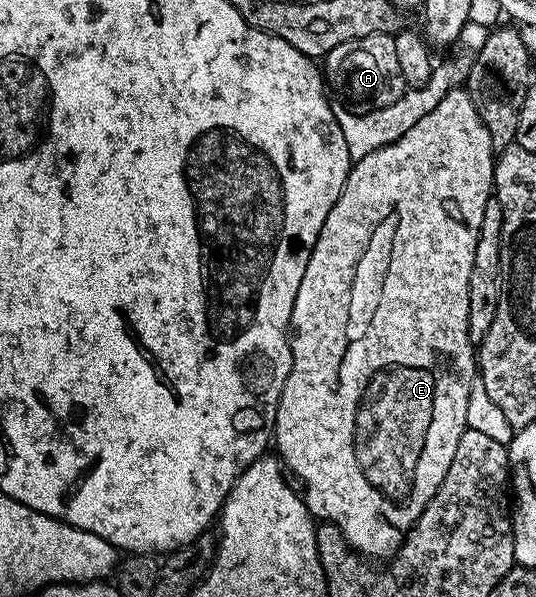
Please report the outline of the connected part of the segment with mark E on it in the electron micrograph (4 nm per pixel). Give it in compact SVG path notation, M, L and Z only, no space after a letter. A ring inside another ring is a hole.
M469 89L450 90L448 96L444 96L444 100L440 100L440 104L436 104L424 120L408 128L400 140L384 148L376 148L376 152L368 152L368 156L357 159L351 165L342 193L336 204L332 204L332 212L328 212L328 220L324 220L324 228L320 228L304 280L300 280L300 292L296 292L296 304L290 317L290 371L276 408L272 442L275 447L278 445L276 454L285 469L302 481L301 489L310 513L315 519L336 524L350 547L370 560L386 560L397 554L399 546L406 541L406 531L424 512L432 496L436 496L444 476L448 476L452 456L456 456L456 444L460 444L460 436L468 428L468 392L476 381L476 346L468 336L468 284L484 220L484 208L494 188L495 161L496 152L492 148L488 128L480 120ZM374 224L384 224L384 236L392 236L392 230L406 230L406 264L378 264L378 256L354 258L358 256L358 250L366 246Z

